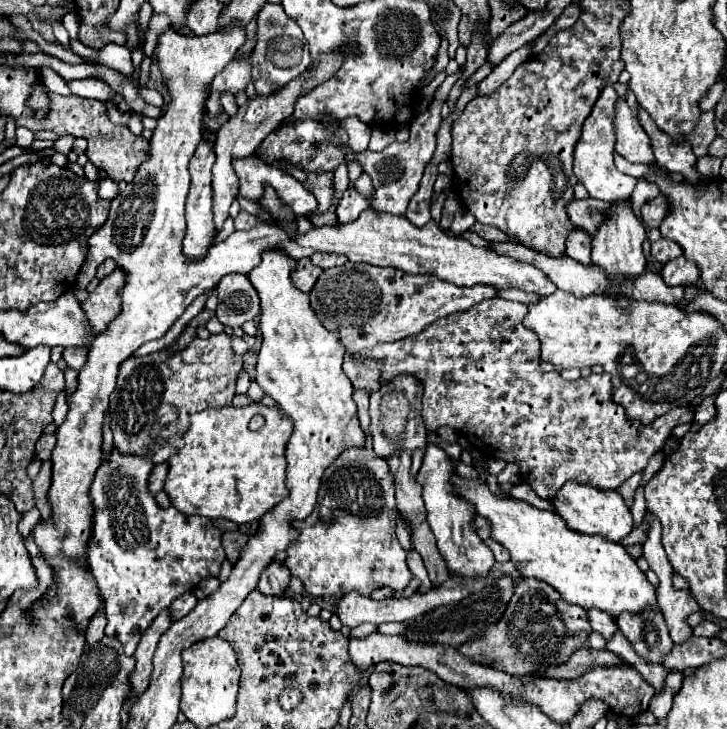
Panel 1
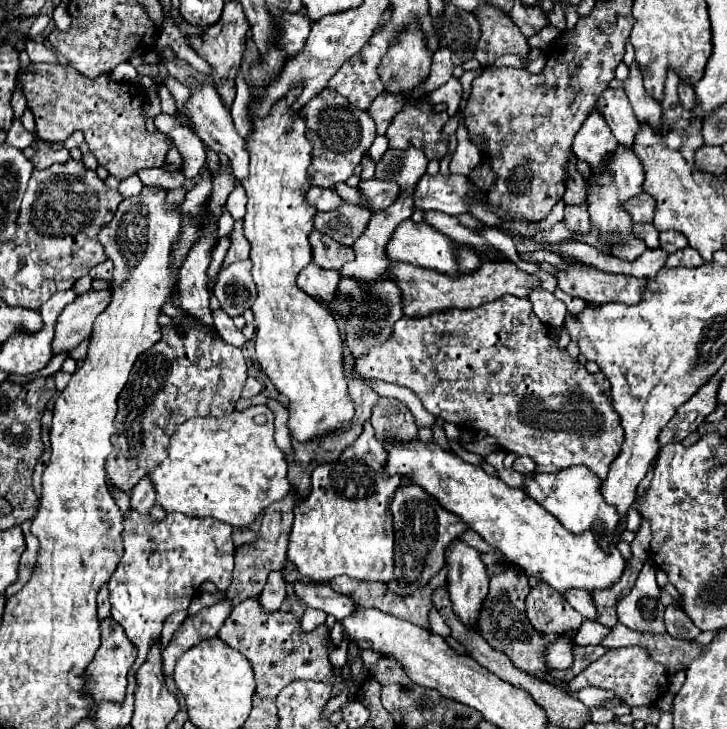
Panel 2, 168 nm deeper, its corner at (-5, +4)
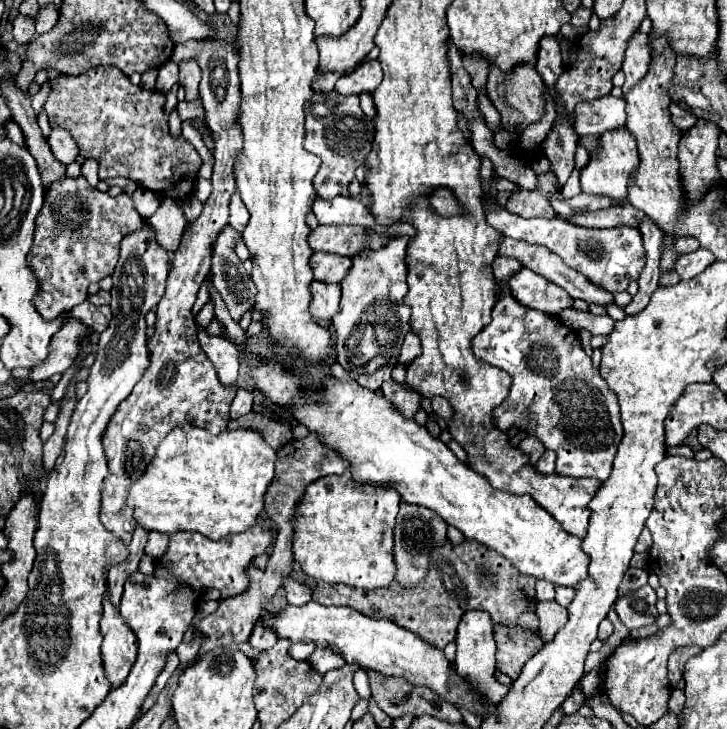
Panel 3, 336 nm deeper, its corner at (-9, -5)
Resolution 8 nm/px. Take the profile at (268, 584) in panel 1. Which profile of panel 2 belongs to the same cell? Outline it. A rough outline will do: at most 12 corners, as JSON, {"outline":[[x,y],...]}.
{"outline":[[281,571],[269,575],[259,603],[273,613],[281,607],[287,591]]}

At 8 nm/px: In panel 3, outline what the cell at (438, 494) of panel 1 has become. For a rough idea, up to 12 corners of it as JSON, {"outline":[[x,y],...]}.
{"outline":[[487,612],[457,626],[455,668],[479,694],[501,702],[509,686],[493,678],[495,640]]}

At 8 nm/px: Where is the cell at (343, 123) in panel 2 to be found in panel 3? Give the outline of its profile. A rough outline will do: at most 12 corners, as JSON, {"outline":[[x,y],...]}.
{"outline":[[315,92],[305,148],[321,198],[347,194],[369,156],[373,120],[357,96]]}

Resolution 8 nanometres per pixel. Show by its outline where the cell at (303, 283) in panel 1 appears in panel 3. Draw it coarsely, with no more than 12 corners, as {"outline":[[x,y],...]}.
{"outline":[[311,282],[311,314],[331,320],[339,312],[341,286]]}

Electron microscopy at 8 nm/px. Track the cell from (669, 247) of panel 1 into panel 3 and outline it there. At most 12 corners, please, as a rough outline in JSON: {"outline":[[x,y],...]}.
{"outline":[[677,238],[675,252],[689,254],[699,248],[699,242],[689,238]]}

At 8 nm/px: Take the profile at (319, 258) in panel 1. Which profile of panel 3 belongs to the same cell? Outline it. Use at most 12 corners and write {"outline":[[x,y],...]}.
{"outline":[[313,252],[313,278],[341,282],[351,258]]}

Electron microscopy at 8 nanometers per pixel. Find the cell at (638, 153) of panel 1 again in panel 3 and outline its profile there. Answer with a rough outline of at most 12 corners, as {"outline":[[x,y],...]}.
{"outline":[[603,96],[575,108],[575,132],[625,128],[625,100]]}

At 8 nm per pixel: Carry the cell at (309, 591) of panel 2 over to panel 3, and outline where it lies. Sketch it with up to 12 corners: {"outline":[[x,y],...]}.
{"outline":[[293,578],[283,580],[287,602],[303,606],[313,600],[309,586],[295,582]]}

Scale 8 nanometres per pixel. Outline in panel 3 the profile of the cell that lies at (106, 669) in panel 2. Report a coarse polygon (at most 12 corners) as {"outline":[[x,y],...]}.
{"outline":[[103,600],[105,676],[119,688],[137,656],[137,638]]}

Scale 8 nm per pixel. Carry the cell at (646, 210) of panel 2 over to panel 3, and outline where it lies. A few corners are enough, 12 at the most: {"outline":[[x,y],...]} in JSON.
{"outline":[[629,202],[599,212],[571,216],[569,222],[589,228],[639,226],[645,212]]}

